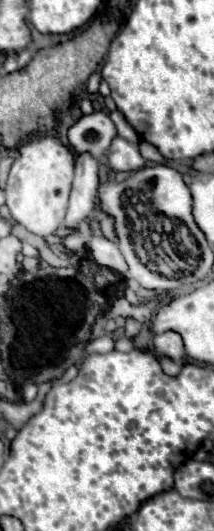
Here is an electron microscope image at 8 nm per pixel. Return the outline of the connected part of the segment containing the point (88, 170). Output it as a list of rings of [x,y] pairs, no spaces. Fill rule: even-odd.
[[[82,152],[76,158],[76,176],[70,192],[70,204],[64,218],[66,226],[76,226],[86,220],[96,206],[96,188],[98,188],[98,158],[90,152]]]

